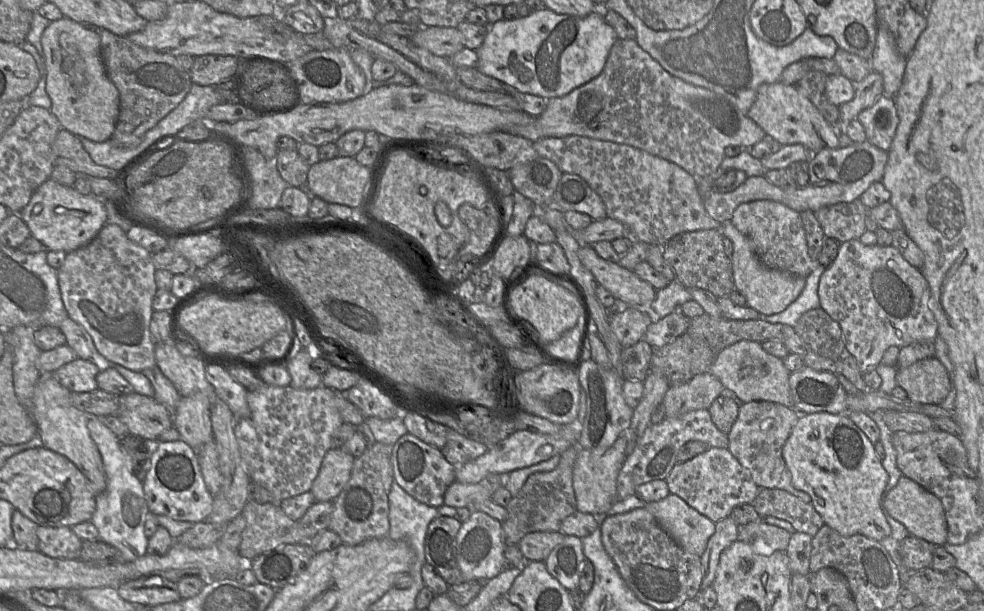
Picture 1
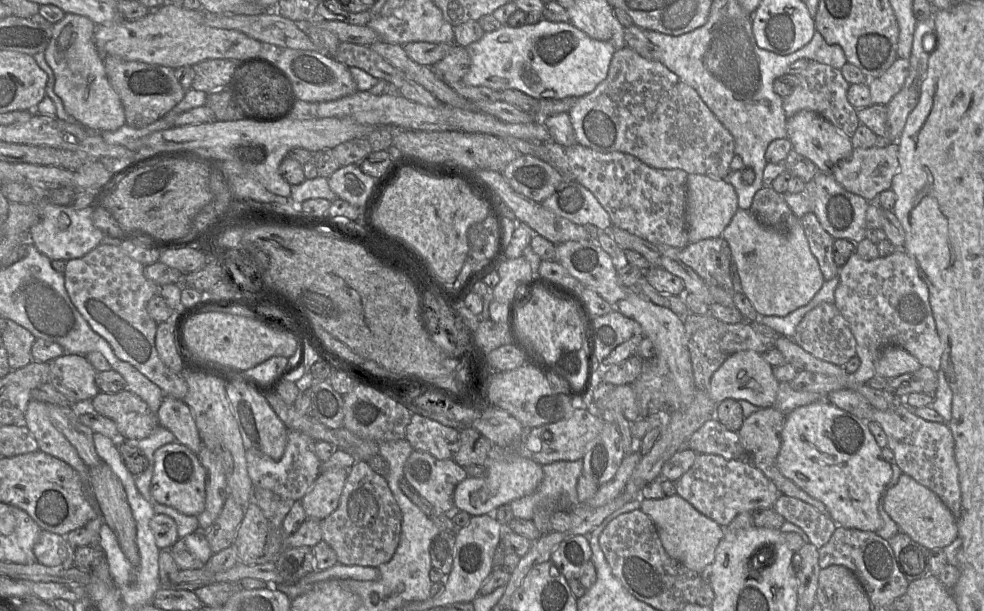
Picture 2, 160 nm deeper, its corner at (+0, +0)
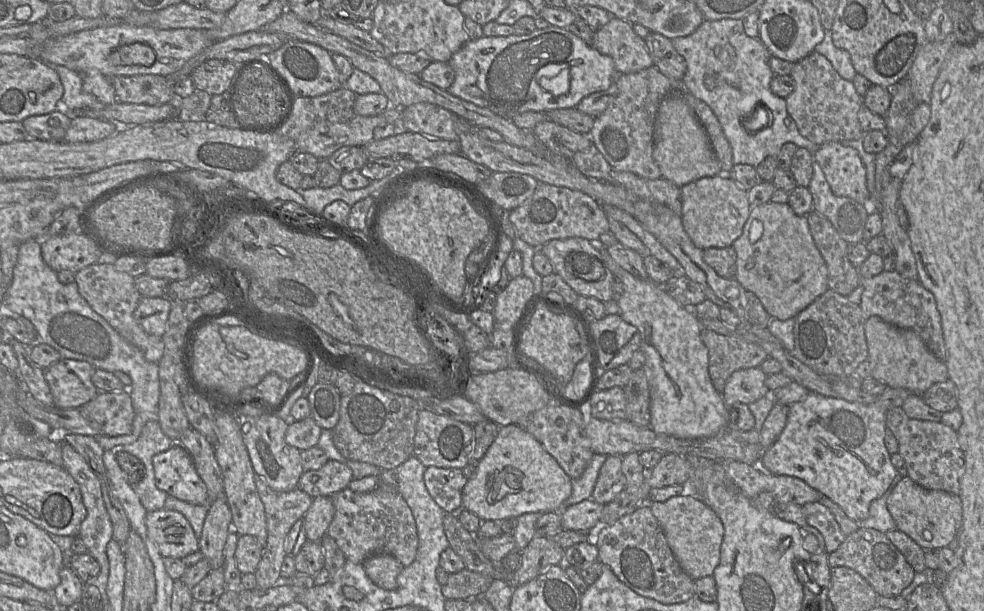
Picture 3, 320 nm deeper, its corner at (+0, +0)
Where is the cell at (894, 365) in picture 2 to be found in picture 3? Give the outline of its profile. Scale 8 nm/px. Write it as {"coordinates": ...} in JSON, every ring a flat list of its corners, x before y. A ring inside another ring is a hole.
{"coordinates":[[878,316,868,317,864,329,872,378,919,395,932,385,949,379,945,361,938,359,915,331,895,327]]}

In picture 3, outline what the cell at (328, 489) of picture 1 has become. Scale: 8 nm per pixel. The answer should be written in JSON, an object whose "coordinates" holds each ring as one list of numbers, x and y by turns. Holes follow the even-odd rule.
{"coordinates":[[314,497,303,517,304,528,309,541,321,541,335,514,331,497]]}

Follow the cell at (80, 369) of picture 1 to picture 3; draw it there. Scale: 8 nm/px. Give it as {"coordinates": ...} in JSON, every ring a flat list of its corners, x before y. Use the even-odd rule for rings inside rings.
{"coordinates":[[62,358,44,370,54,406,78,409,90,402,99,392,92,382,94,369,86,361]]}

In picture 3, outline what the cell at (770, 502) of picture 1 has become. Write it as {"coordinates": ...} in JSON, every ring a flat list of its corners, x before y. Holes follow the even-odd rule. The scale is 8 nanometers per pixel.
{"coordinates":[[820,502,802,506,807,524,819,530,825,542,825,552,832,553,839,548,846,536,831,511]]}

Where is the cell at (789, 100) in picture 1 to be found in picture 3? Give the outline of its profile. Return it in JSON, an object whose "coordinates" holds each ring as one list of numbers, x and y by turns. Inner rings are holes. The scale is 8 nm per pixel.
{"coordinates":[[828,142,820,145,819,149,813,154,813,158,821,166,827,182,836,196,853,199,871,209,866,169,856,149,845,146,841,142]]}

